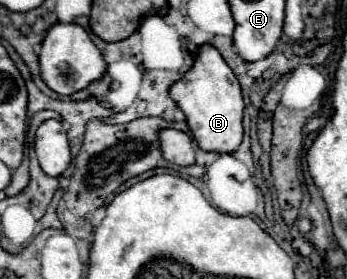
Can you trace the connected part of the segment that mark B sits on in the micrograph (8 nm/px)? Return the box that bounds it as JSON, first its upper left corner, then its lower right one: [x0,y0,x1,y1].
[170,45,244,153]

